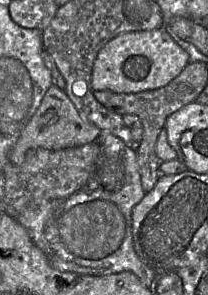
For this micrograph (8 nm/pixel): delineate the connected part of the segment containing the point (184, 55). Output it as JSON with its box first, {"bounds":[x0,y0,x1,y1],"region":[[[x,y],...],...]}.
{"bounds":[91,27,190,93],"region":[[[164,27],[130,31],[117,35],[98,52],[91,74],[94,91],[135,93],[162,87],[173,80],[190,63],[188,53],[180,47]]]}

